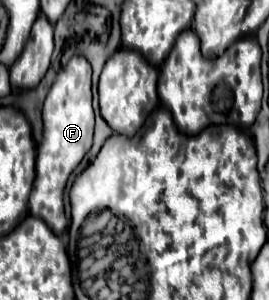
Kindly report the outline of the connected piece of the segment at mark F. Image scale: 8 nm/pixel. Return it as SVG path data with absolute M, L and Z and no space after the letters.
M83 55L71 61L57 73L43 107L43 141L37 153L37 179L29 199L29 213L45 219L45 223L61 235L67 227L63 193L69 175L81 163L93 145L93 107L91 107L91 65Z

